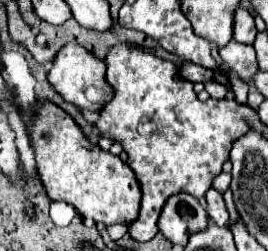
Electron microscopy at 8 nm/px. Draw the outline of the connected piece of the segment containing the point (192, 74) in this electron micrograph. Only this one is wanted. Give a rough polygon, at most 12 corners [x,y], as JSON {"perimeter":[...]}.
{"perimeter":[[191,62],[179,66],[179,74],[189,82],[213,78],[211,70],[203,70]]}

